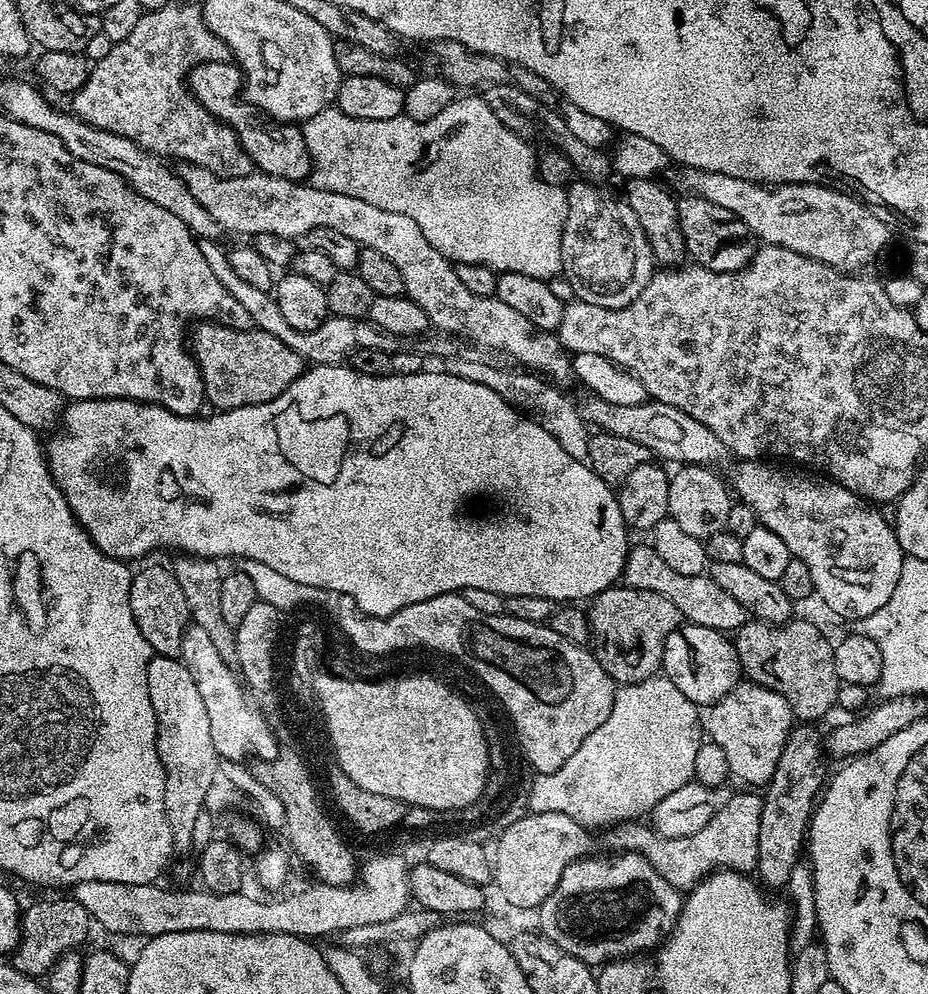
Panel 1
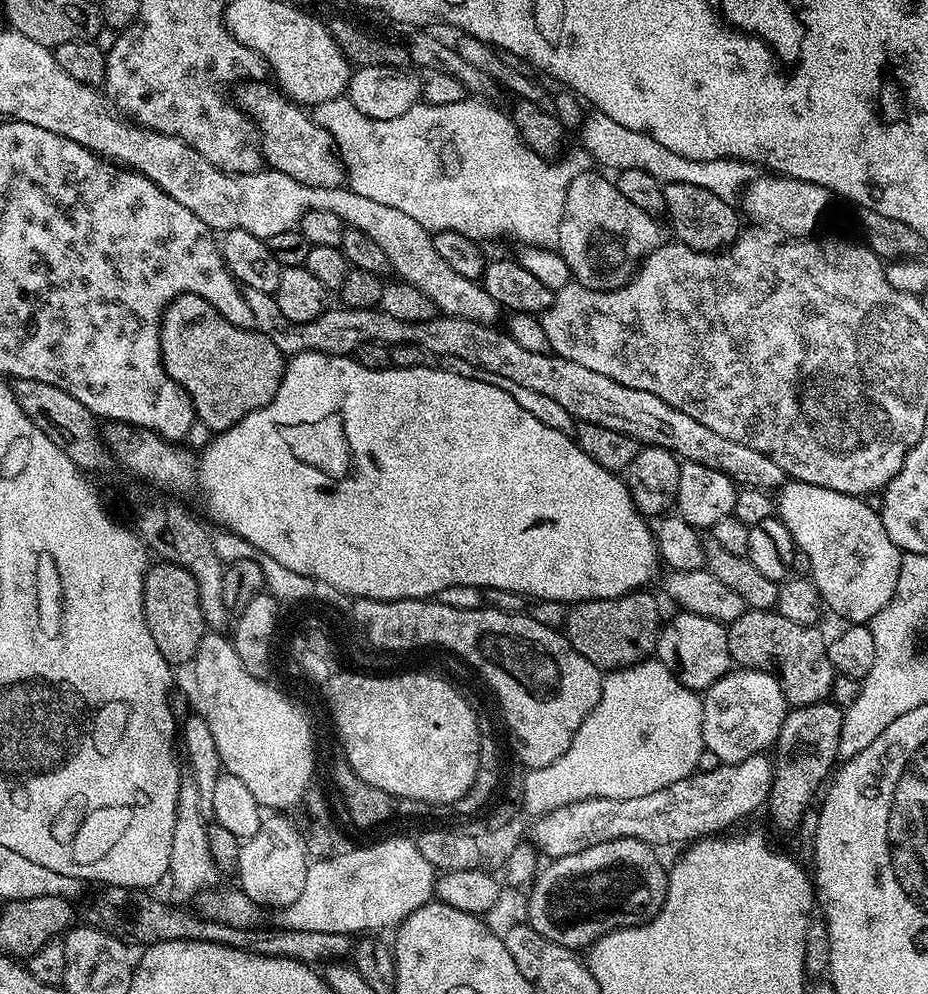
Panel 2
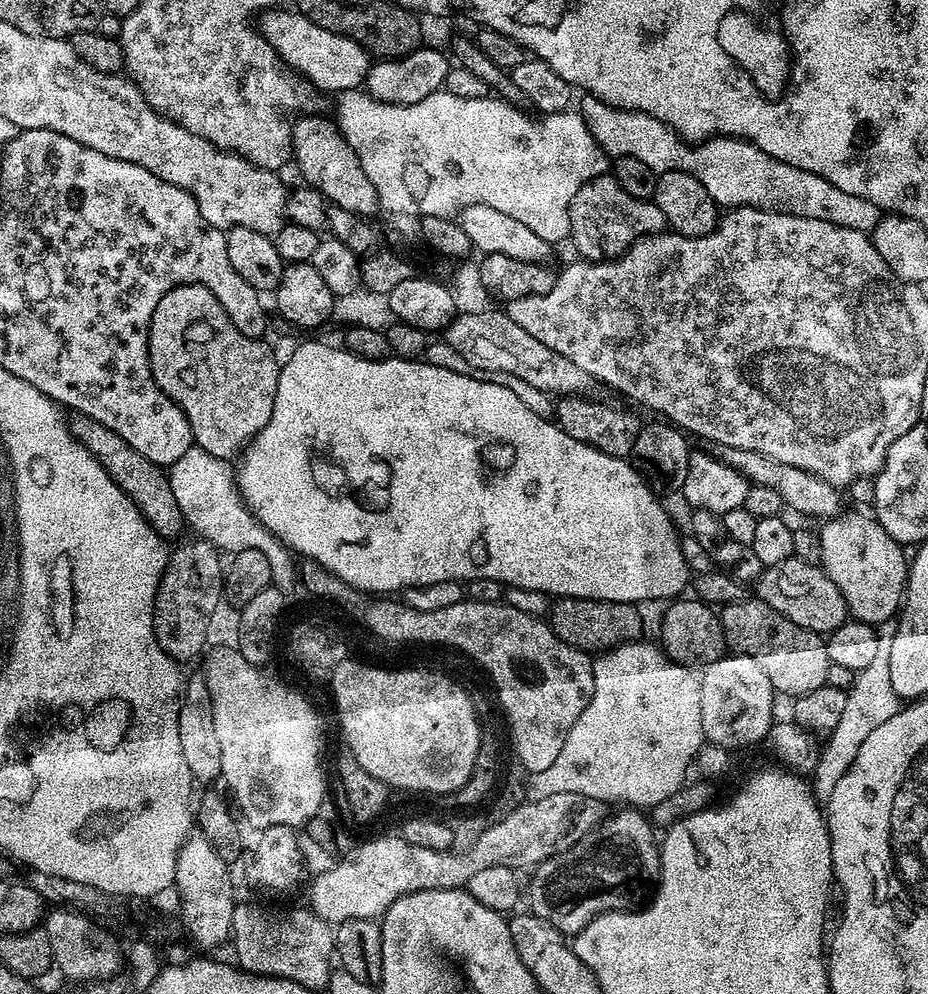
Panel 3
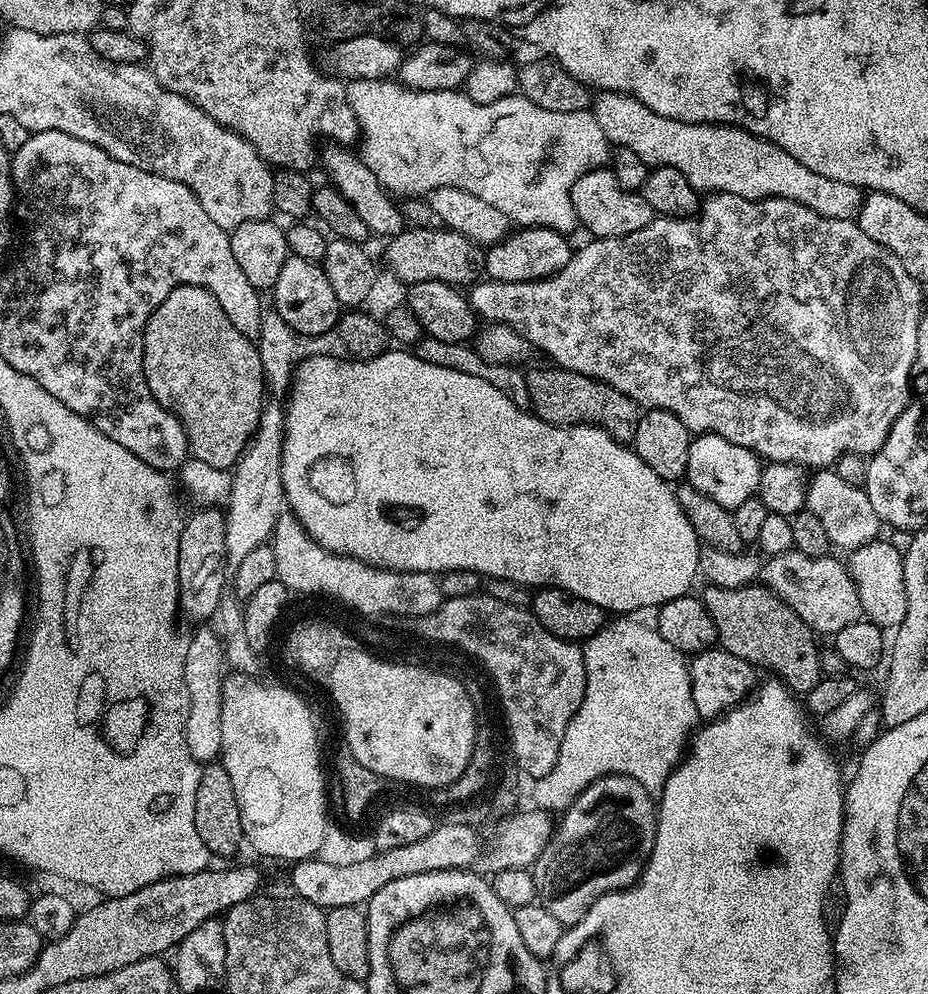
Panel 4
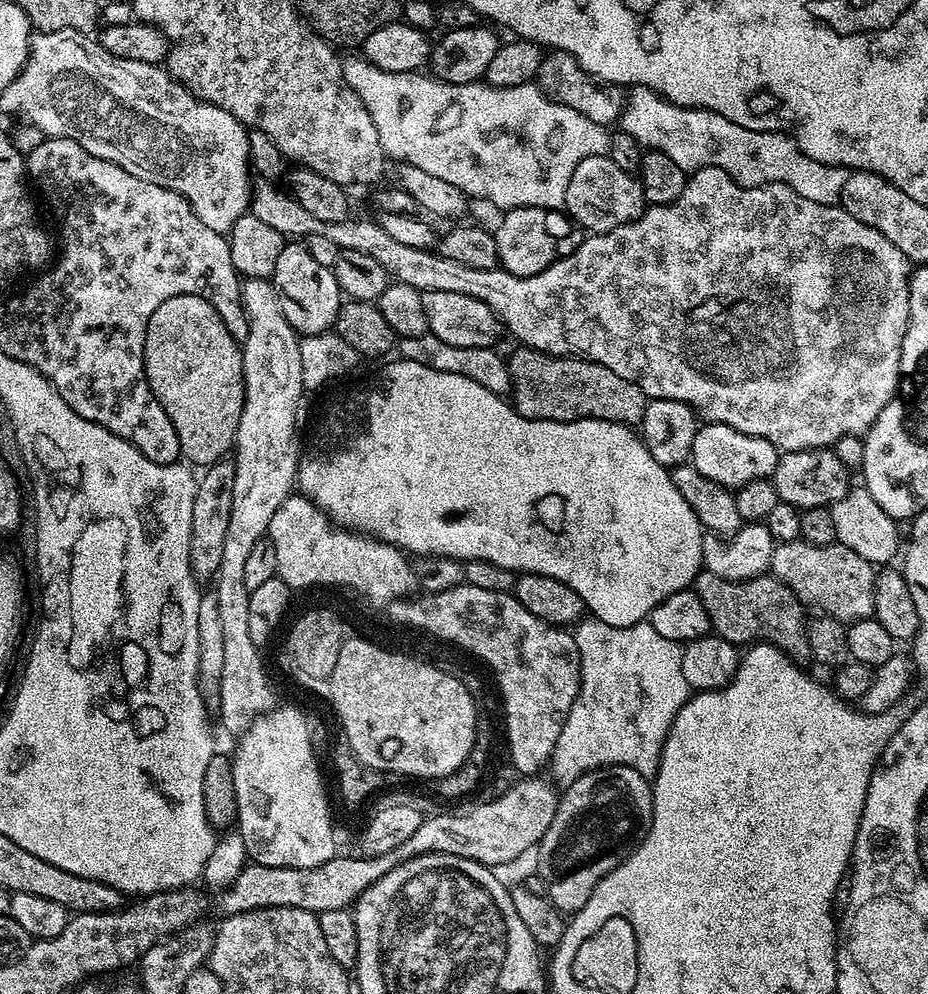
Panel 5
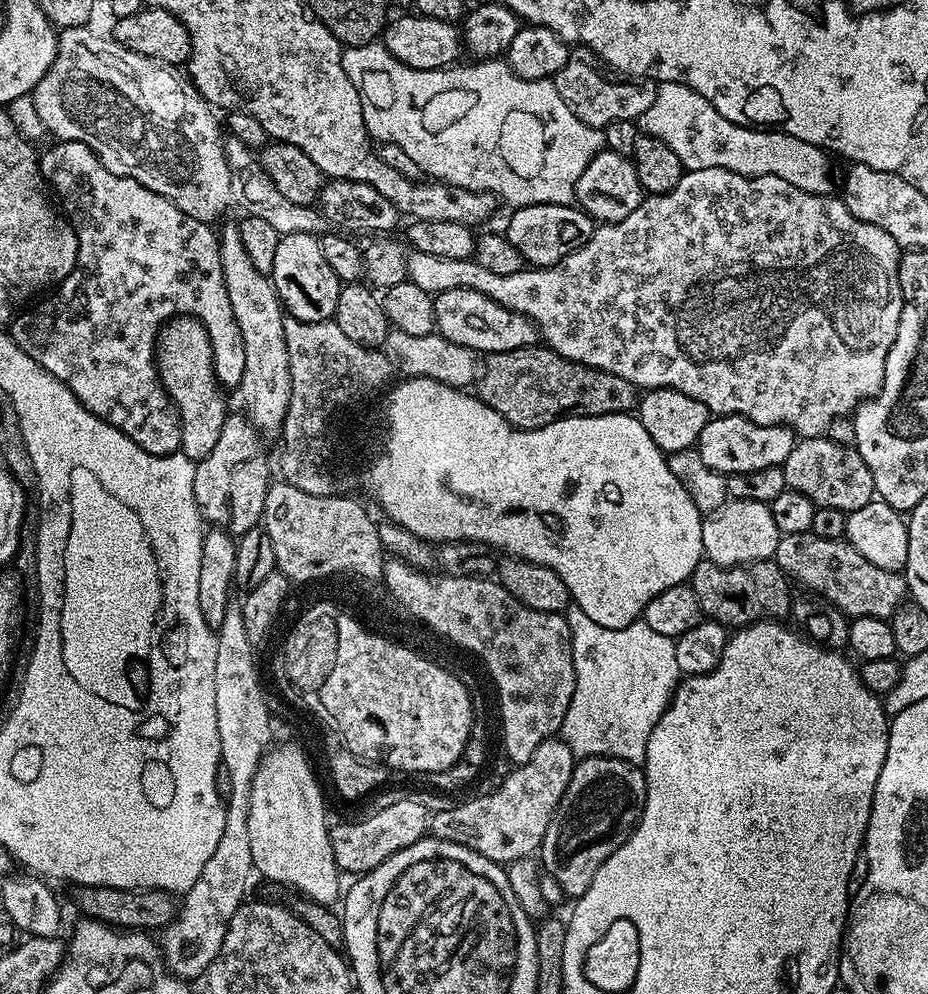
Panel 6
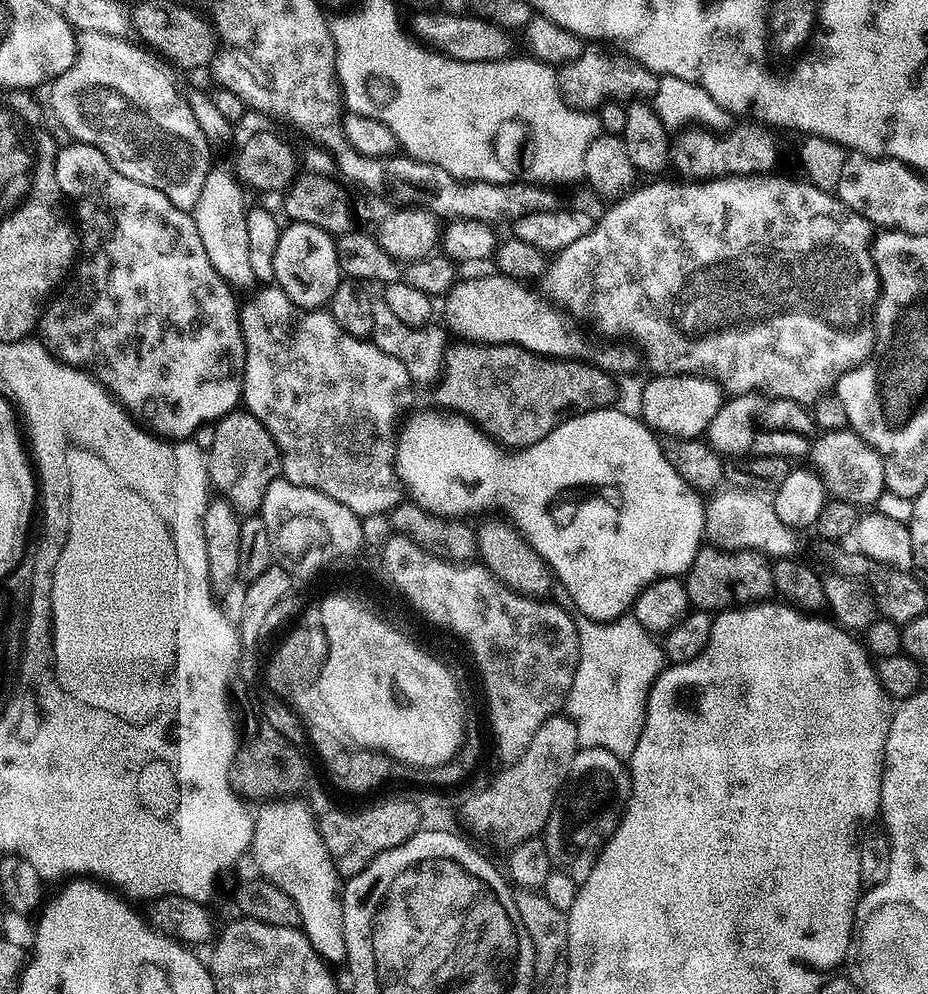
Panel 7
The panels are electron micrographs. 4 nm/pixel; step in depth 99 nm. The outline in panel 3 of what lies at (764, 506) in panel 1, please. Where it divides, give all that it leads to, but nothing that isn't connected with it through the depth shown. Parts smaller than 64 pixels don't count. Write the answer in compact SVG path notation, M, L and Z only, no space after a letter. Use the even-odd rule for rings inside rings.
M860 510L845 511L823 521L818 528L821 540L821 560L824 573L842 590L842 598L846 598L851 619L861 620L873 626L889 623L901 611L902 601L906 595L908 583L909 557L904 557L905 549L877 522L875 515L865 514Z

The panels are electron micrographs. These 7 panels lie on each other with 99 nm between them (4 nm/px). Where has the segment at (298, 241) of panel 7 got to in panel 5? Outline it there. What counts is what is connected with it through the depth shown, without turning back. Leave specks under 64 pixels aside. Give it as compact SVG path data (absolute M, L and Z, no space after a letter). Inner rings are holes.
M285 243L270 279L276 288L282 314L286 314L286 322L290 322L290 326L301 337L322 334L335 325L336 315L342 303L336 273L333 269L321 266L303 243Z

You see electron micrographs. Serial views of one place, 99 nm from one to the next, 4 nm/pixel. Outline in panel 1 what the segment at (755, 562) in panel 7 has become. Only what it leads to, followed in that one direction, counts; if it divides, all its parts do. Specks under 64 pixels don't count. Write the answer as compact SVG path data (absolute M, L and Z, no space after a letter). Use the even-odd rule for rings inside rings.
M748 618L734 632L734 643L741 673L751 683L782 694L797 721L820 722L816 720L837 707L836 695L841 682L834 670L834 644L824 637L818 625L799 618L793 618L786 624L767 624Z

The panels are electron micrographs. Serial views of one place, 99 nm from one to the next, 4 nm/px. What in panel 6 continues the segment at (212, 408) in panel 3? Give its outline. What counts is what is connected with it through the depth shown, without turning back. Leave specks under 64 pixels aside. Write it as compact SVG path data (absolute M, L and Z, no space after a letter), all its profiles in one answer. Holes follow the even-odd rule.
M175 316L167 320L156 335L156 375L159 376L166 394L172 399L176 413L180 416L180 451L193 462L206 458L210 450L218 442L218 434L222 434L225 416L229 415L230 408L224 405L225 389L216 378L216 367L212 357L212 343L206 334L200 320L193 316Z

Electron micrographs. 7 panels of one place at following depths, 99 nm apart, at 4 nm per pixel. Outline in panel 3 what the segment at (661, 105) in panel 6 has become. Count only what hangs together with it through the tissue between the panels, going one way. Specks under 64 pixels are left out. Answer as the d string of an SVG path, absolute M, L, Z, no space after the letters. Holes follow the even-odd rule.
M585 95L584 101L578 105L580 117L586 122L586 130L590 130L590 134L594 138L594 142L598 142L598 146L602 146L602 150L610 158L618 156L629 156L630 158L638 158L638 162L650 166L650 170L654 170L658 174L661 172L685 172L694 178L698 178L698 182L702 182L702 186L706 186L706 190L710 194L710 198L714 198L714 202L724 210L734 208L761 208L767 212L789 212L792 216L801 216L802 218L814 218L818 222L830 222L834 226L846 226L846 230L858 230L859 232L871 232L876 228L876 223L880 221L882 210L878 206L874 206L874 202L866 202L866 198L858 198L858 194L846 194L846 190L842 190L839 186L834 186L834 182L826 182L826 178L818 178L818 174L810 174L806 170L798 170L798 166L790 166L786 162L778 162L778 158L770 158L770 154L766 154L766 150L758 150L758 146L754 146L748 140L734 140L730 136L717 136L711 140L692 143L682 140L680 135L669 128L658 118L654 118L650 114L642 114L641 112L631 112L625 108L615 108L606 102L602 102L596 96Z

